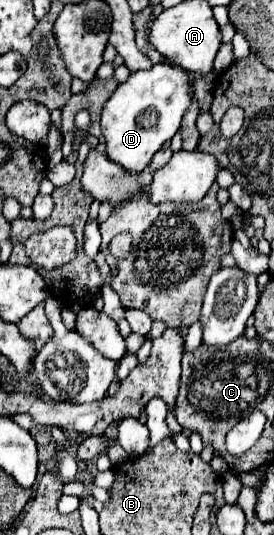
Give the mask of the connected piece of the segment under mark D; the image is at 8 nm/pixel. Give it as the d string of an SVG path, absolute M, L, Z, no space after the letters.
M159 63L147 71L135 71L105 101L101 111L101 135L105 137L105 155L129 173L141 173L151 157L169 141L191 105L193 81L181 67Z

